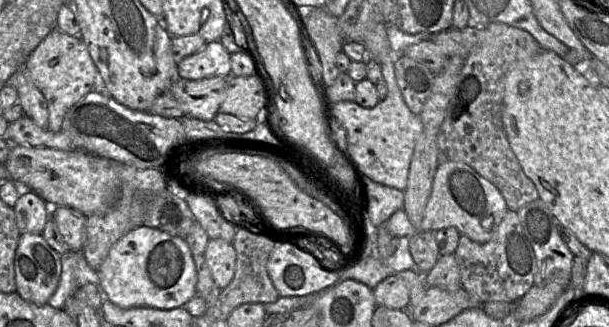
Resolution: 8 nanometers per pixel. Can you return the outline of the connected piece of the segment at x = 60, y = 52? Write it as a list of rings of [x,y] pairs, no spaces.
[[[58,28],[50,32],[31,53],[25,63],[25,68],[47,101],[48,129],[52,132],[62,130],[66,113],[93,91],[96,76],[100,74],[84,41],[79,36],[72,37]]]

